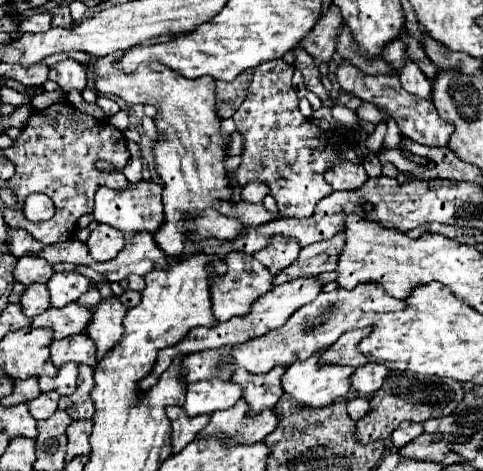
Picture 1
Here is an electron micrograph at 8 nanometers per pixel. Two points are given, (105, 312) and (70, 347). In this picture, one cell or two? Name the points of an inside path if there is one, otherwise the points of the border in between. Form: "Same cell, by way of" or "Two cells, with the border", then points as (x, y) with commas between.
Two cells, with the border (85, 332), (89, 335), (89, 338), (91, 338), (91, 340), (93, 340), (93, 342), (95, 343), (96, 357), (98, 361)

